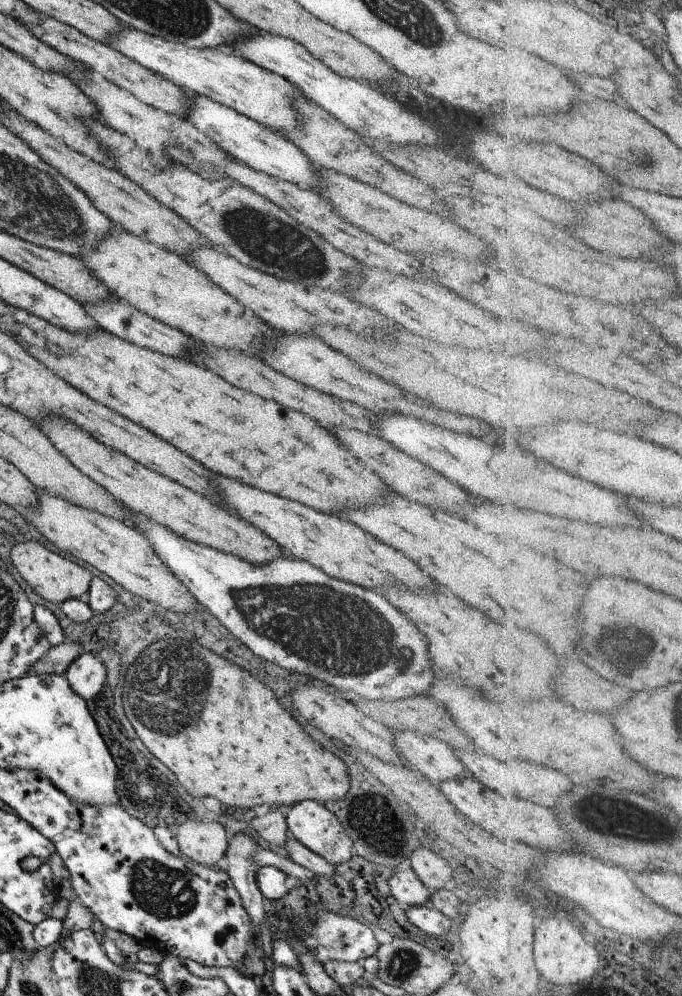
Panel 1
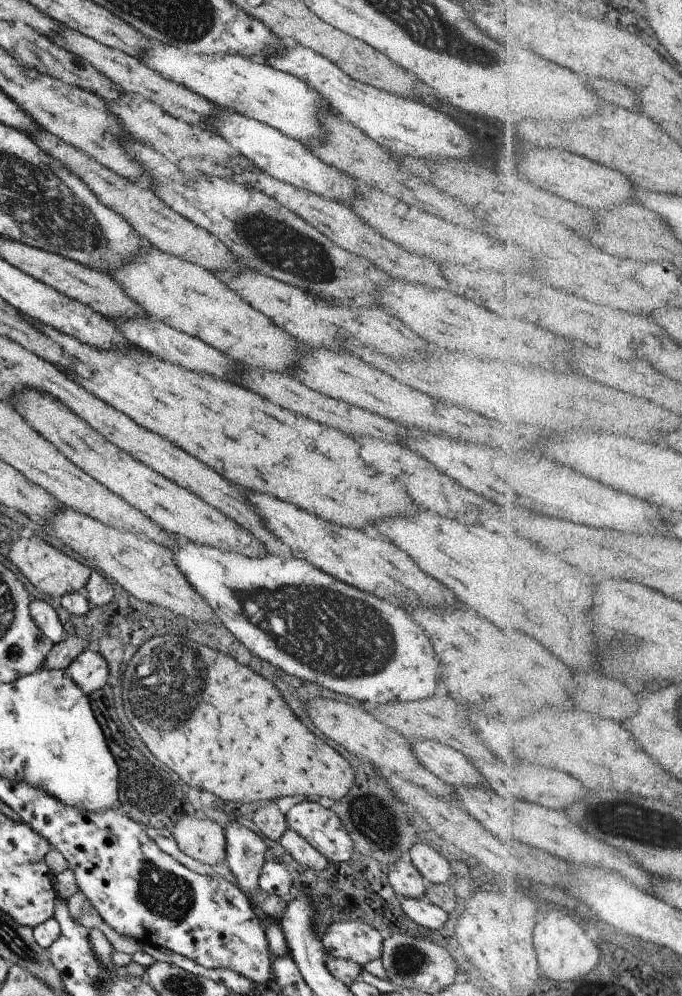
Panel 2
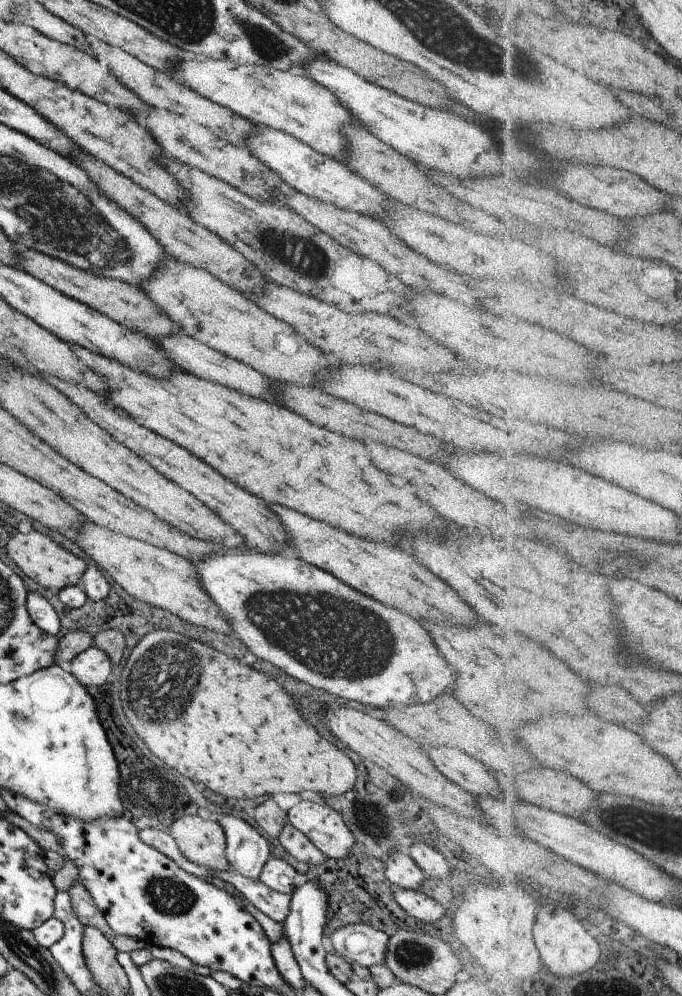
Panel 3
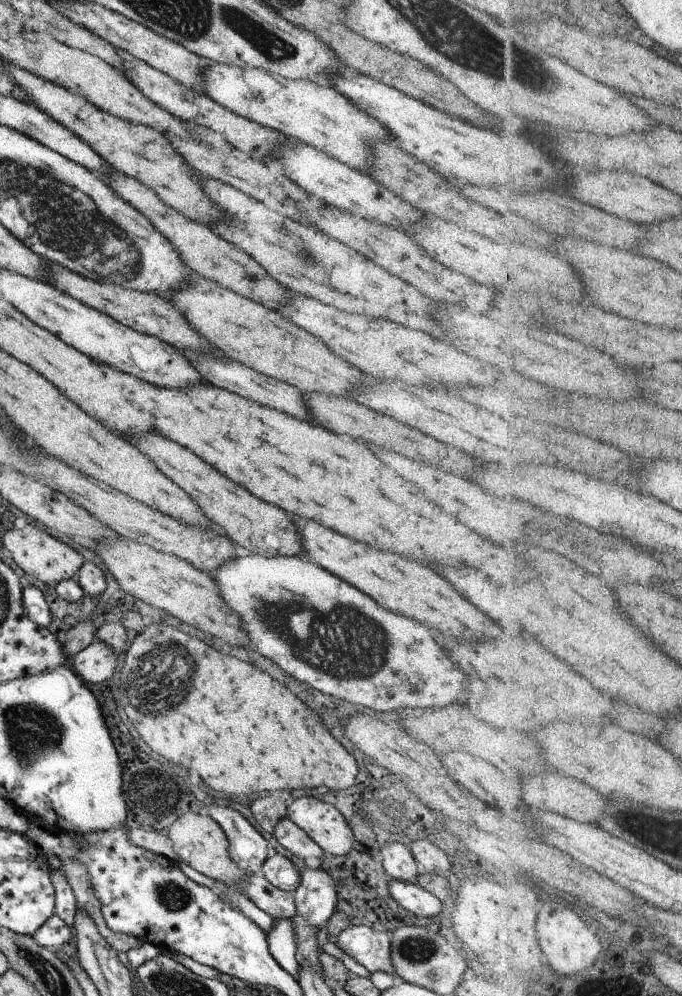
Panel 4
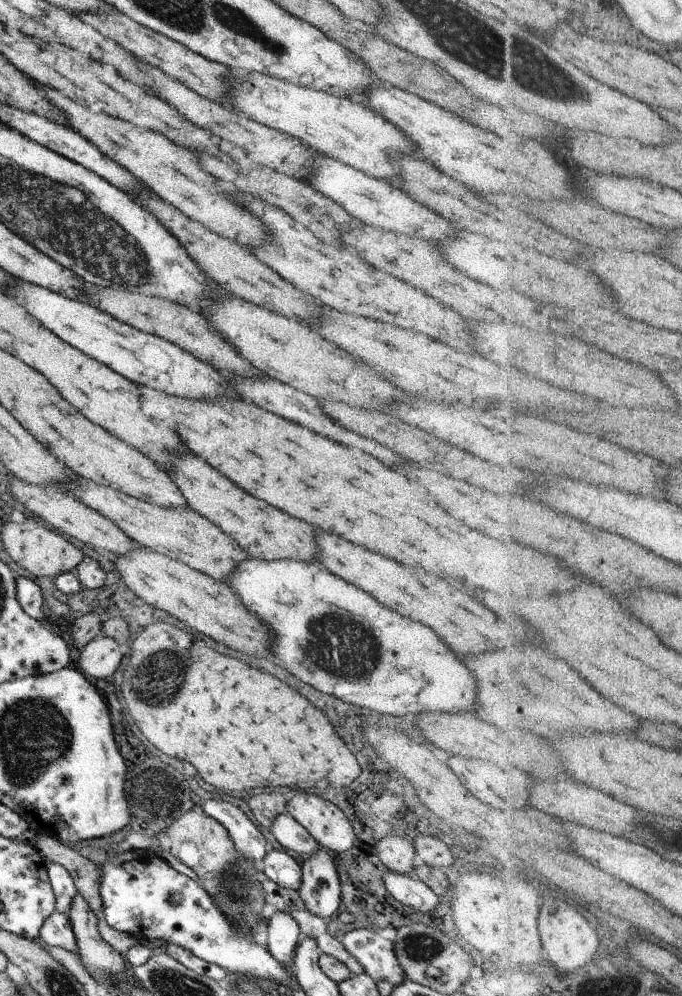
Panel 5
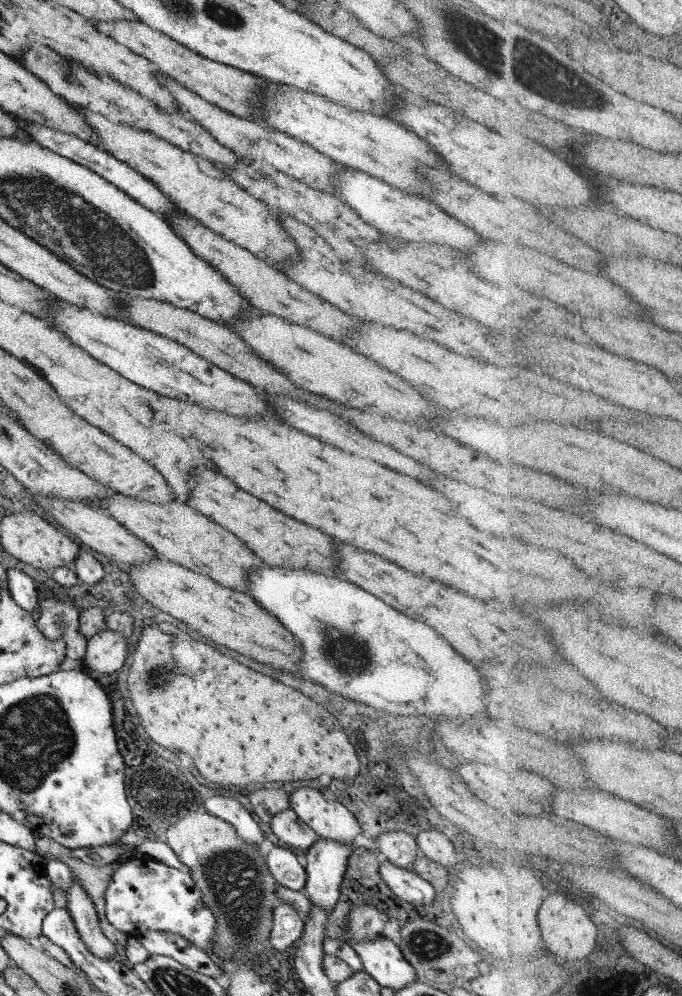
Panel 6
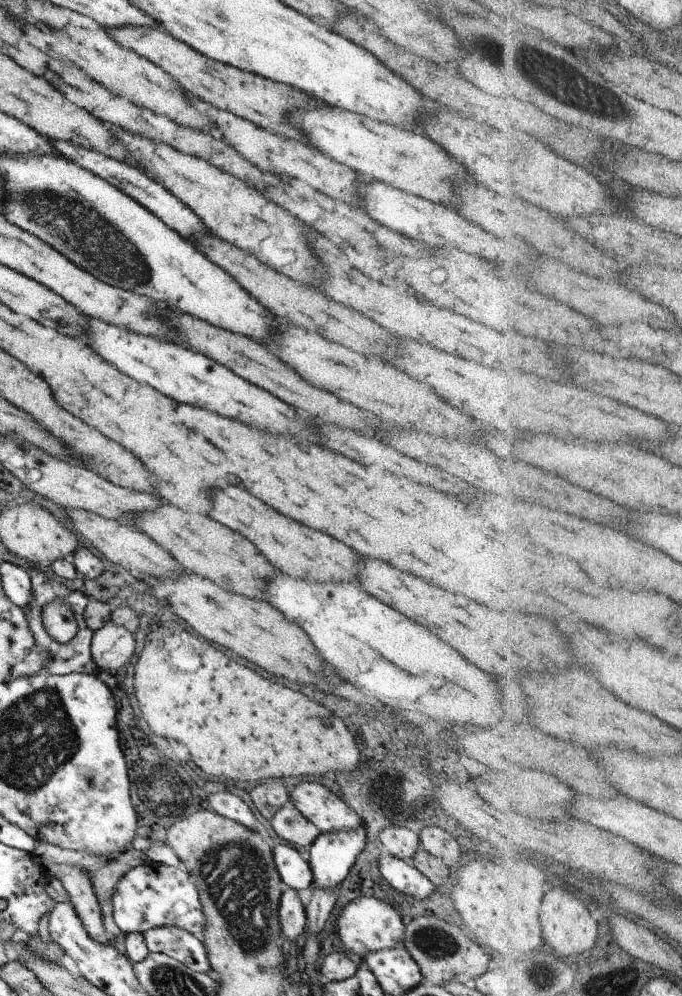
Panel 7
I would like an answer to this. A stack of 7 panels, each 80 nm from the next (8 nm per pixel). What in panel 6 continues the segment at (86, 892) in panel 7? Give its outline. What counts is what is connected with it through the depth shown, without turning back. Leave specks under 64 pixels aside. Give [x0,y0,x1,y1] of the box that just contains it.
[66,878,118,959]

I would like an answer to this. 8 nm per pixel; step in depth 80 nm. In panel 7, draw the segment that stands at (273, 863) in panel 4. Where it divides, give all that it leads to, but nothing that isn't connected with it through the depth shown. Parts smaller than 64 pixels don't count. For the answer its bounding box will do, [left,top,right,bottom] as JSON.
[271,844,313,888]

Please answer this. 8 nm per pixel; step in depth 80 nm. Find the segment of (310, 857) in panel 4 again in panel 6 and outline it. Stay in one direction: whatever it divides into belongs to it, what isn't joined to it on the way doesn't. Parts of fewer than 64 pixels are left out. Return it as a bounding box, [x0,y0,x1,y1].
[269,807,318,851]

